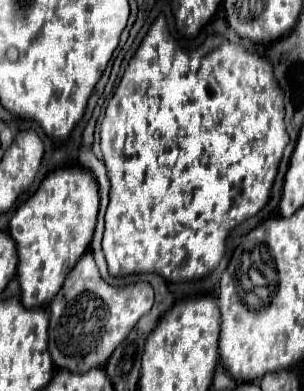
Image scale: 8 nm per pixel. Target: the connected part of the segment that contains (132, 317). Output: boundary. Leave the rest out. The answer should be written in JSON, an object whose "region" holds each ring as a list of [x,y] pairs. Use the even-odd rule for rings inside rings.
{"region":[[[85,253],[67,275],[65,285],[49,307],[49,353],[55,367],[73,373],[87,373],[87,369],[103,367],[135,323],[149,313],[151,305],[153,289],[149,283],[141,281],[127,287],[111,287],[101,279],[93,255]]]}

